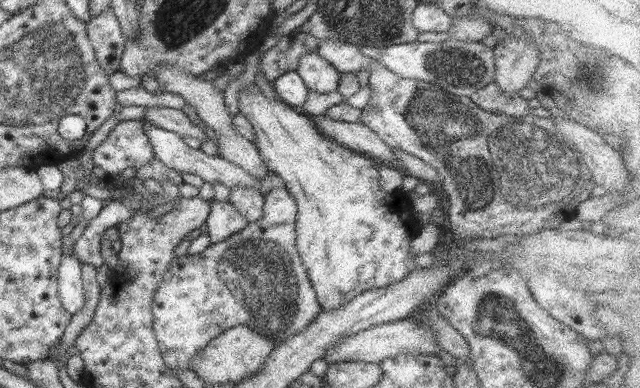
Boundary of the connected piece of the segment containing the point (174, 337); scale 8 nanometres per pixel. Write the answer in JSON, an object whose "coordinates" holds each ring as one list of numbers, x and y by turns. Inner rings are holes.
{"coordinates":[[275,184,264,196,262,217,258,221,248,222,240,231,210,244,200,253,186,254,170,263,150,303,154,339,163,363,170,370,188,370,189,362,202,347,206,347,214,336,236,325,248,326,264,338,272,338,279,343,318,317,321,307,295,248,295,221,296,204,292,196,282,185]]}

